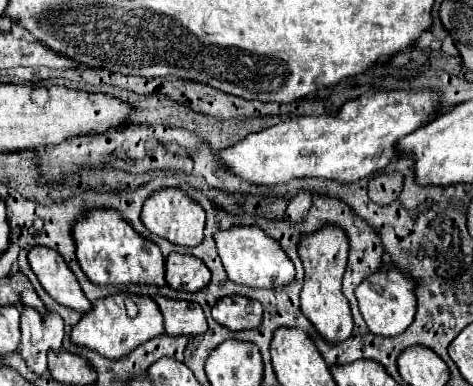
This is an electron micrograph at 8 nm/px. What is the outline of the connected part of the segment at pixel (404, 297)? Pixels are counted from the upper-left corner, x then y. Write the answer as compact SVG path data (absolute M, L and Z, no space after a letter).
M394 266L380 268L376 274L368 276L358 288L356 288L356 300L360 314L368 326L368 330L374 336L398 336L402 334L414 320L416 312L416 296L414 296L414 282L408 280L402 272L398 272Z

